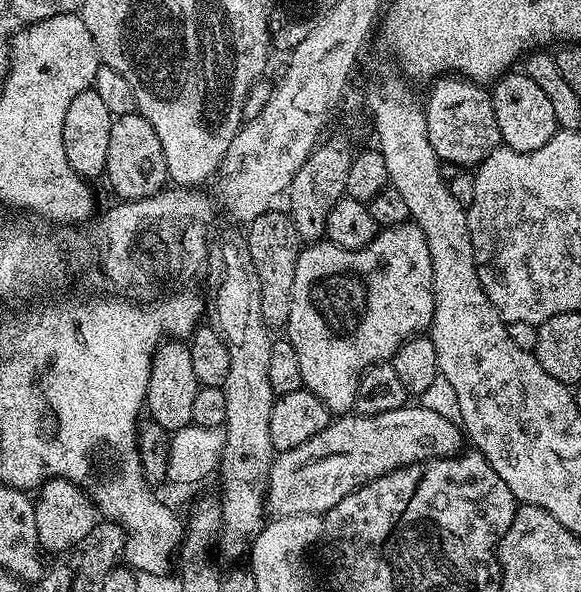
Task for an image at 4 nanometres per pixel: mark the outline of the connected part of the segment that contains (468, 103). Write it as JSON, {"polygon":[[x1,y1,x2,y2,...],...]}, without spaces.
{"polygon":[[454,74,435,79,429,88,430,97,424,100,428,142,432,142,432,150,436,150,439,161,456,164,462,170,482,164,484,158,502,144,493,95,483,85]]}

